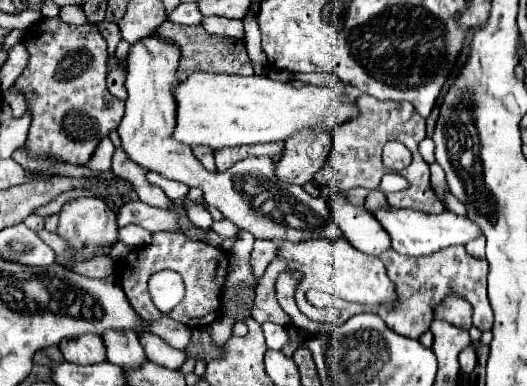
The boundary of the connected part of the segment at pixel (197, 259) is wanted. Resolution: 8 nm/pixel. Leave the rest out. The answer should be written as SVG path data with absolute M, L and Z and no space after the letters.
M155 232L153 242L147 244L147 248L131 250L131 254L121 260L123 270L121 270L121 286L133 306L133 310L147 322L159 320L163 314L155 308L149 292L147 292L147 282L151 274L161 272L161 270L175 270L181 274L185 282L185 298L169 312L169 318L183 322L189 328L205 328L209 326L221 310L221 288L225 282L227 274L227 254L221 252L219 248L205 246L203 242L189 240L183 234L173 234L173 232Z

